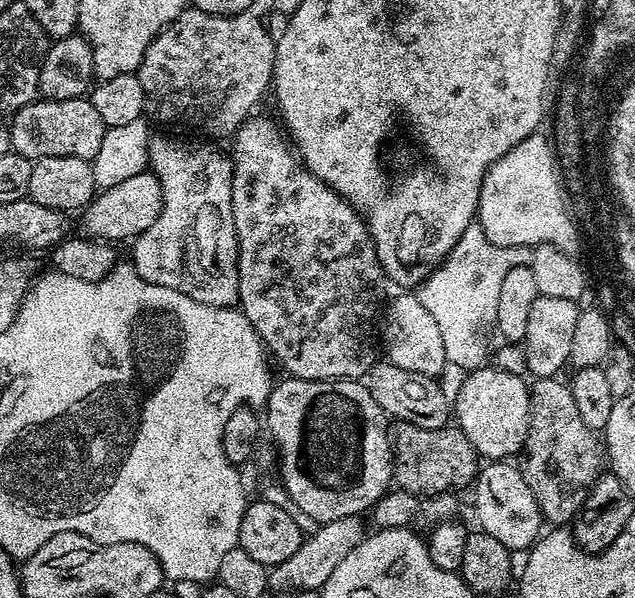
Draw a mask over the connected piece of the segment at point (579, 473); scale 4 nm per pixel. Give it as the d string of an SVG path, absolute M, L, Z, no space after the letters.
M562 378L535 379L530 384L531 408L539 411L539 427L535 427L535 459L539 459L539 471L555 471L555 479L531 479L527 482L535 500L539 502L542 518L551 522L551 525L567 525L571 518L582 512L586 501L588 489L596 483L605 471L605 447L600 436L590 427L583 426L581 413L577 409L577 401L566 382Z

